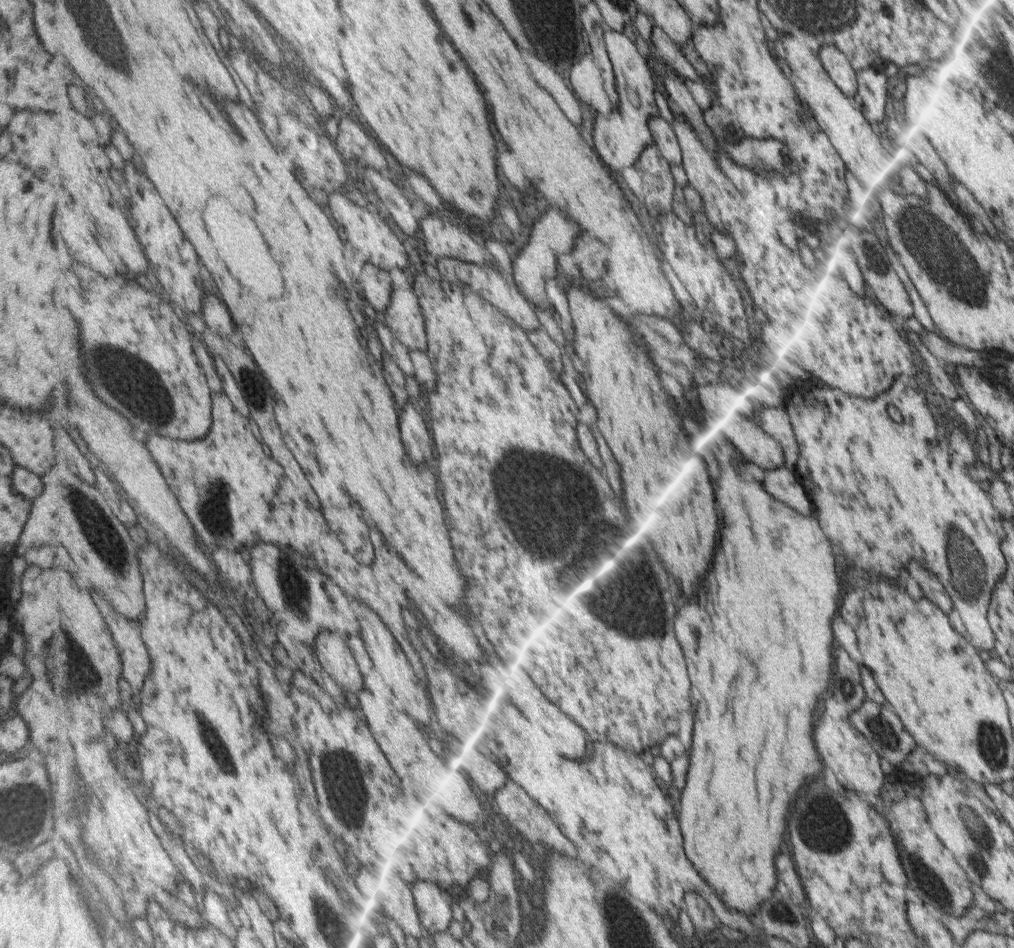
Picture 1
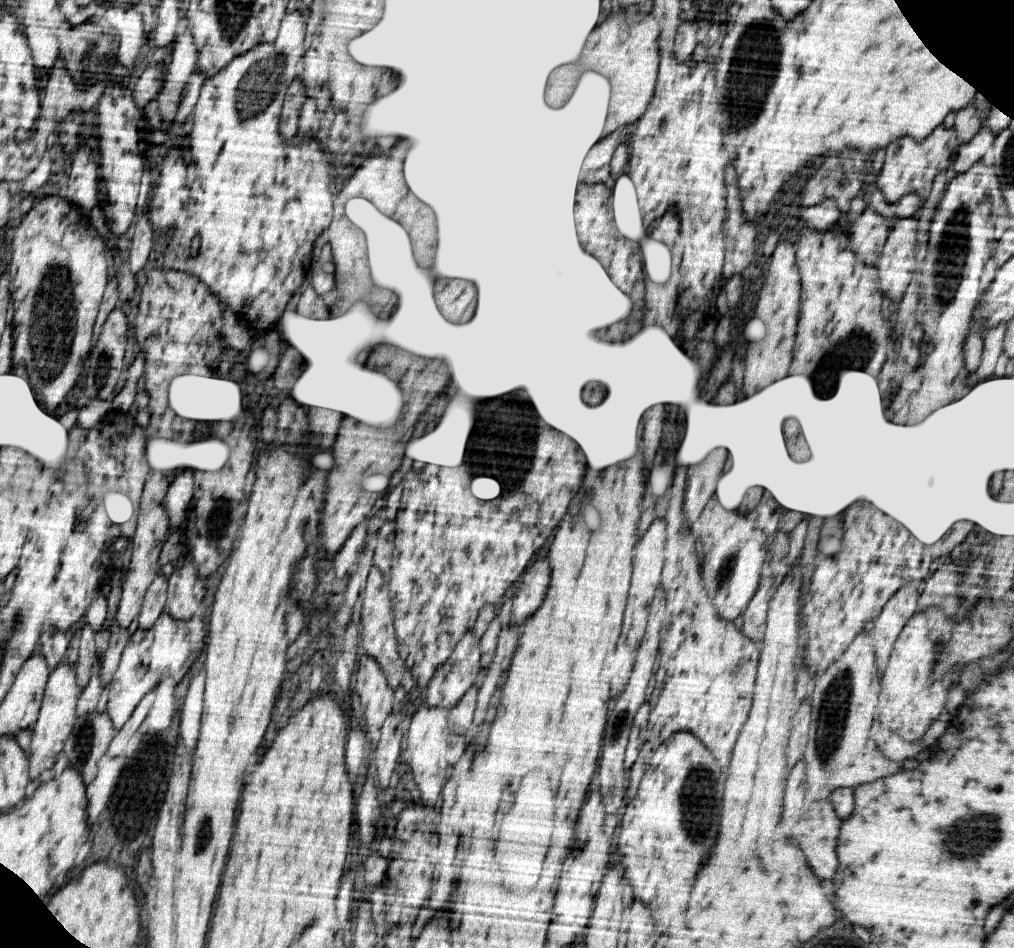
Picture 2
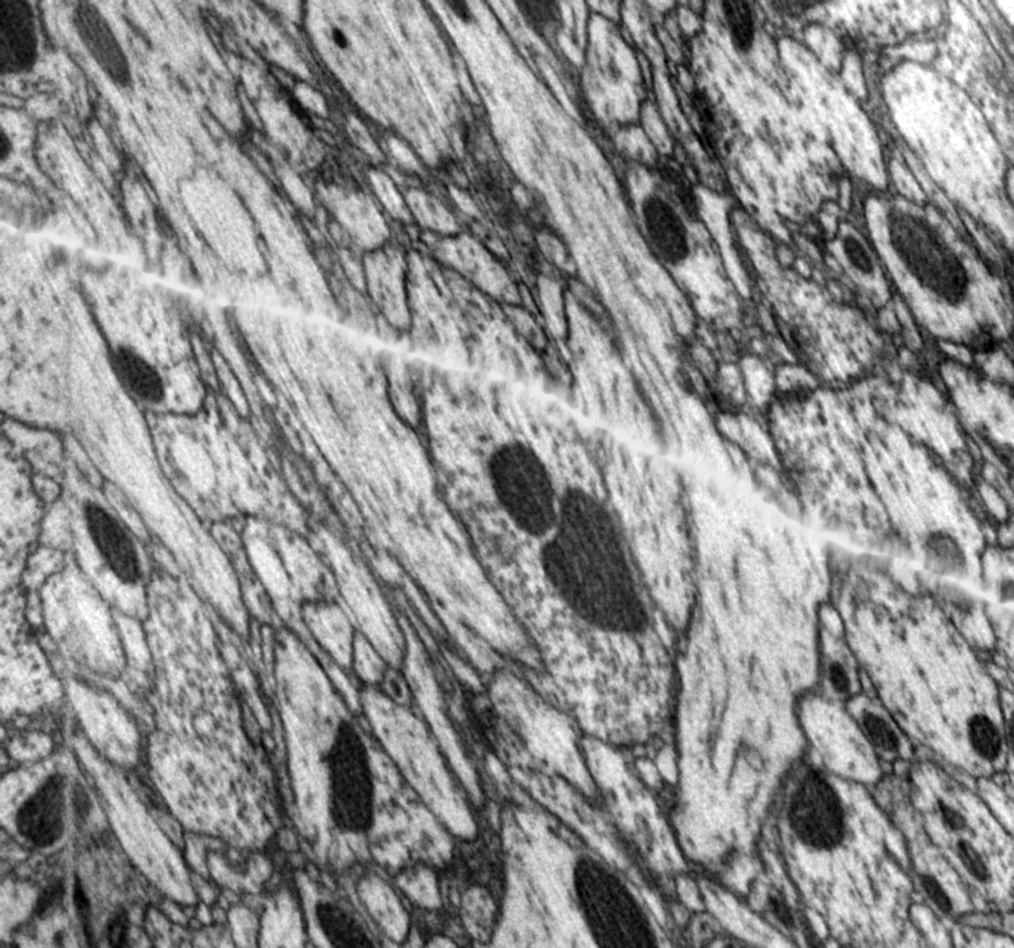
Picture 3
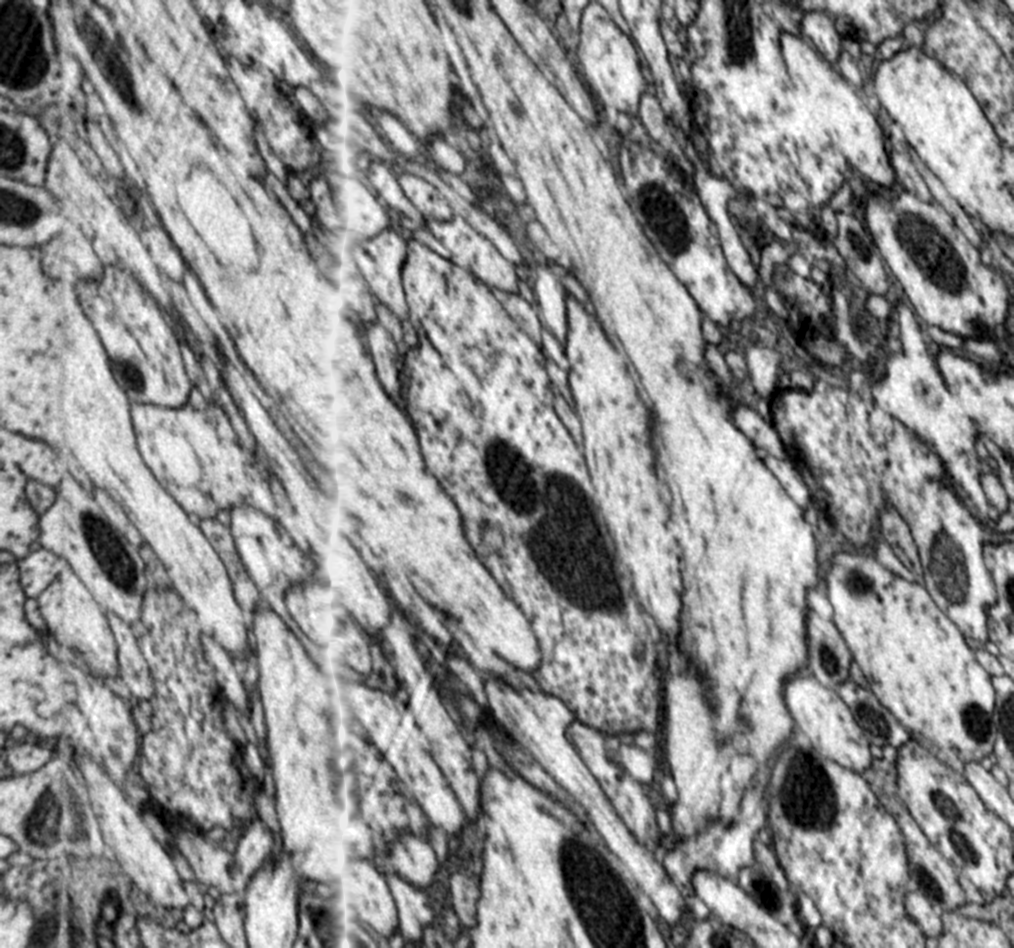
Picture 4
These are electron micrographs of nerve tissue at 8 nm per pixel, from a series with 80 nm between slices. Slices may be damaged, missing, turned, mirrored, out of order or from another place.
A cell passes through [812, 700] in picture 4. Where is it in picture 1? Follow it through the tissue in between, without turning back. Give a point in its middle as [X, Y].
[855, 764]

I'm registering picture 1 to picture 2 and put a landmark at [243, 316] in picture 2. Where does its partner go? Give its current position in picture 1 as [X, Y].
[809, 392]

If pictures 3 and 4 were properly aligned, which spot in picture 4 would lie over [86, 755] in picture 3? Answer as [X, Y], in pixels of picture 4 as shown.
[81, 758]

